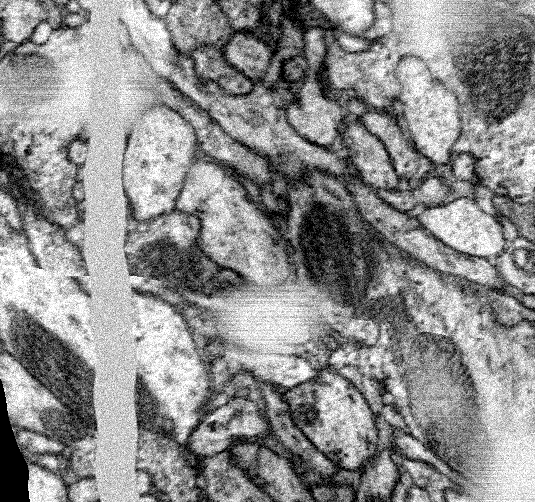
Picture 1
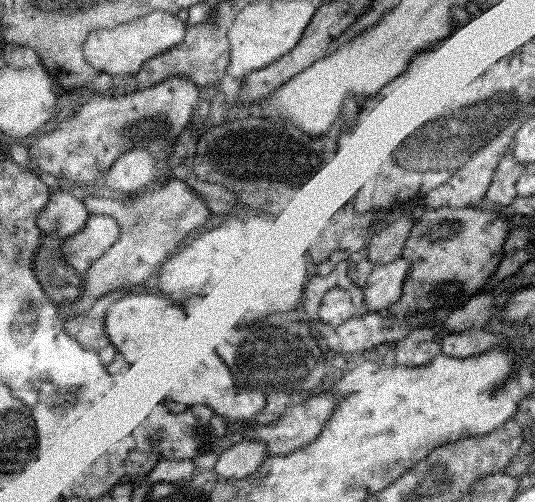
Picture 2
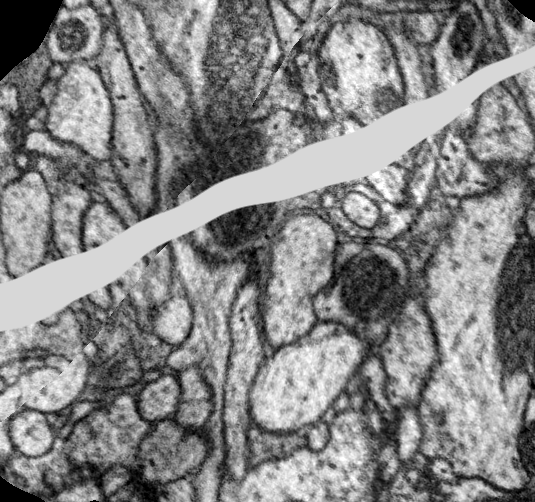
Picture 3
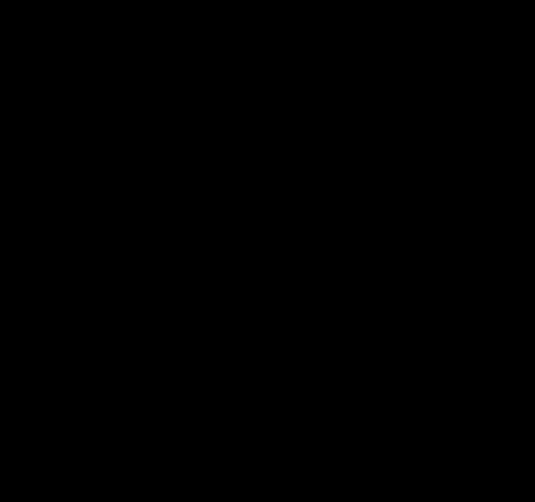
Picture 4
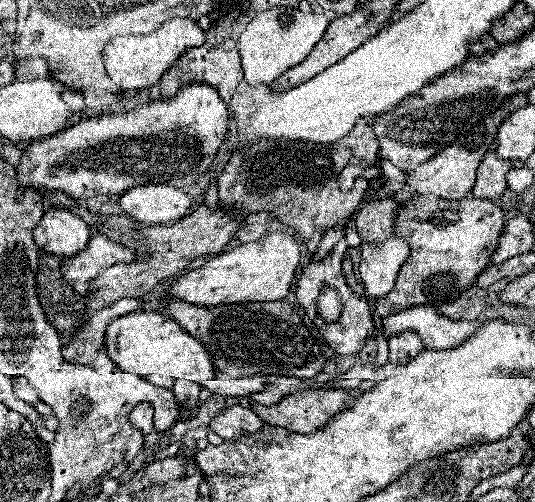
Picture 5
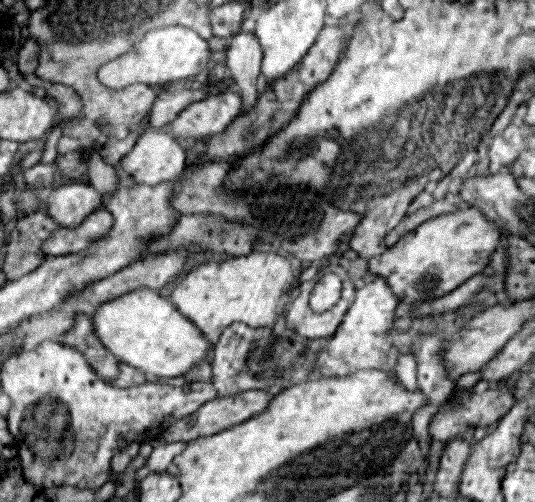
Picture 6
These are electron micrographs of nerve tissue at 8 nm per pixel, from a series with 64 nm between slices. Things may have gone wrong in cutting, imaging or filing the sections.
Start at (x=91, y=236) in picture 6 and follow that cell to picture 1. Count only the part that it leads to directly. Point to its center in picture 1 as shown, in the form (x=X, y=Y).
(x=208, y=60)

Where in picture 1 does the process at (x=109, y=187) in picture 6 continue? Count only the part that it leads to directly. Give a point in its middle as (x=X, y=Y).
(x=293, y=71)

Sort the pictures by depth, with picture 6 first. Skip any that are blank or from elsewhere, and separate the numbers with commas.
6, 1, 3, 2, 5

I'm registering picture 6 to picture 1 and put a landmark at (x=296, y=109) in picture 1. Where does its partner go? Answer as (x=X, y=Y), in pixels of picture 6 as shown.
(x=143, y=176)

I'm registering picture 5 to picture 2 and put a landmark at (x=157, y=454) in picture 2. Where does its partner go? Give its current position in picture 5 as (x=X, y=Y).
(x=145, y=430)

